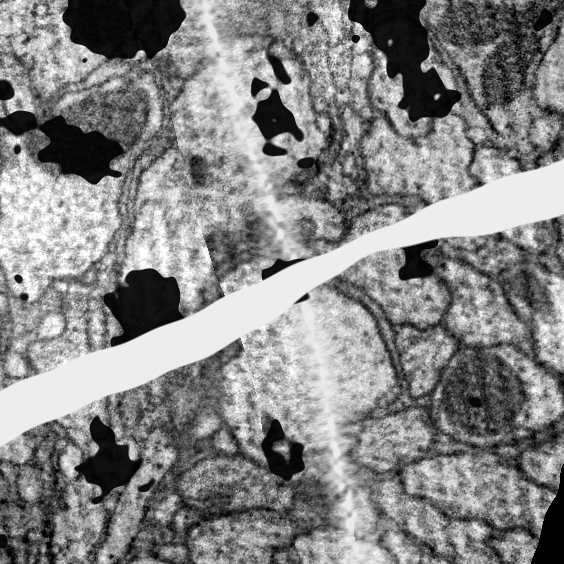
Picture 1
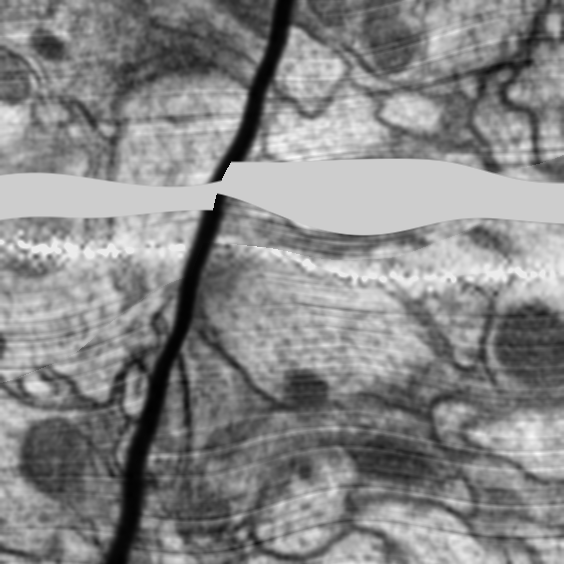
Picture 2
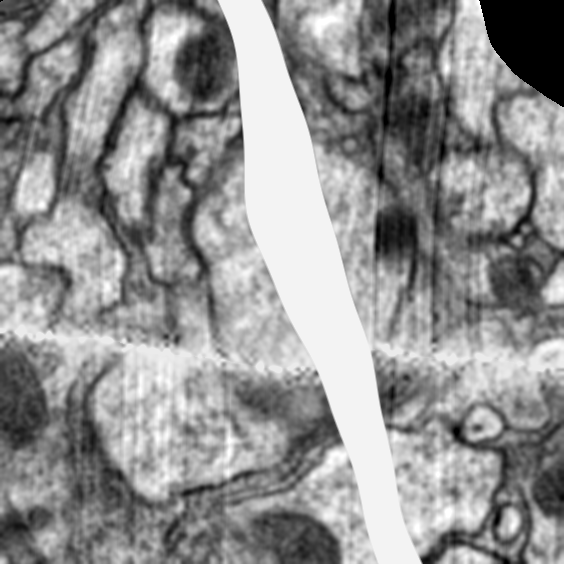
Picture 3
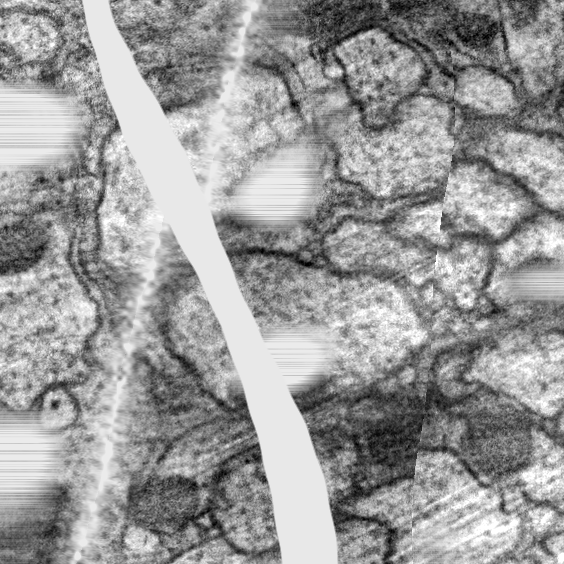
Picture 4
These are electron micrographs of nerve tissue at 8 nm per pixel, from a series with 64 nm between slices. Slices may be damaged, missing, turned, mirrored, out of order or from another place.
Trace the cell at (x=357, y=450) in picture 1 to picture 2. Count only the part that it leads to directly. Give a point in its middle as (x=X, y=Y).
(x=448, y=420)

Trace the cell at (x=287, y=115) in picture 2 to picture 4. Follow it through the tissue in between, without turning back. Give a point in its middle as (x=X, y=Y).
(x=406, y=158)

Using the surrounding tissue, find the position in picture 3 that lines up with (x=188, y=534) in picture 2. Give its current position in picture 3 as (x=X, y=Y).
(x=533, y=287)

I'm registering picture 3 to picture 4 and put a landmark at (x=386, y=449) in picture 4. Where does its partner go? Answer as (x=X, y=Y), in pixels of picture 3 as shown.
(x=425, y=137)

